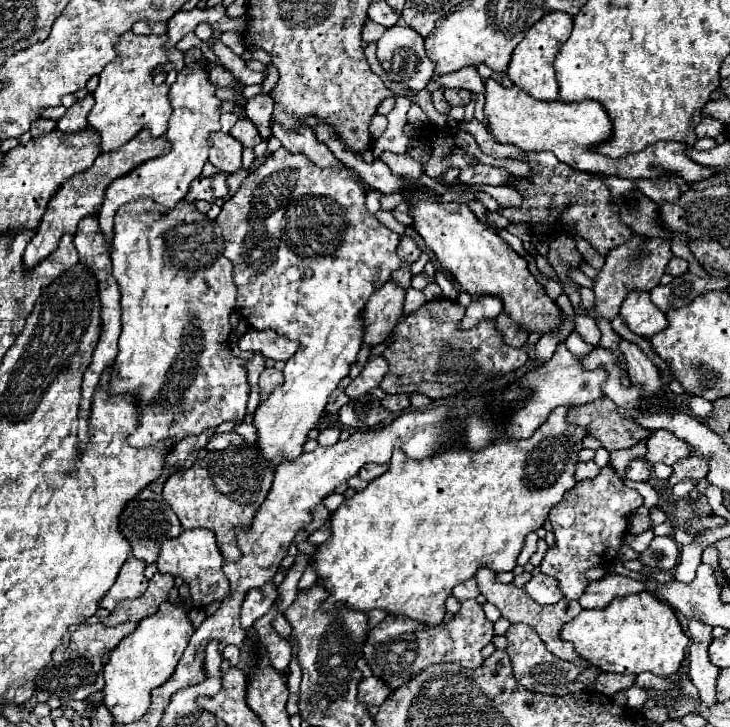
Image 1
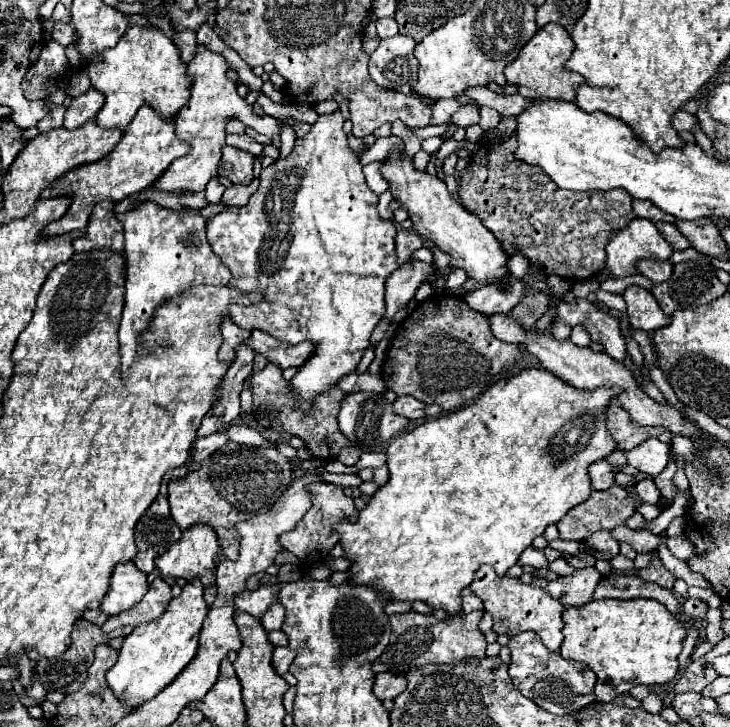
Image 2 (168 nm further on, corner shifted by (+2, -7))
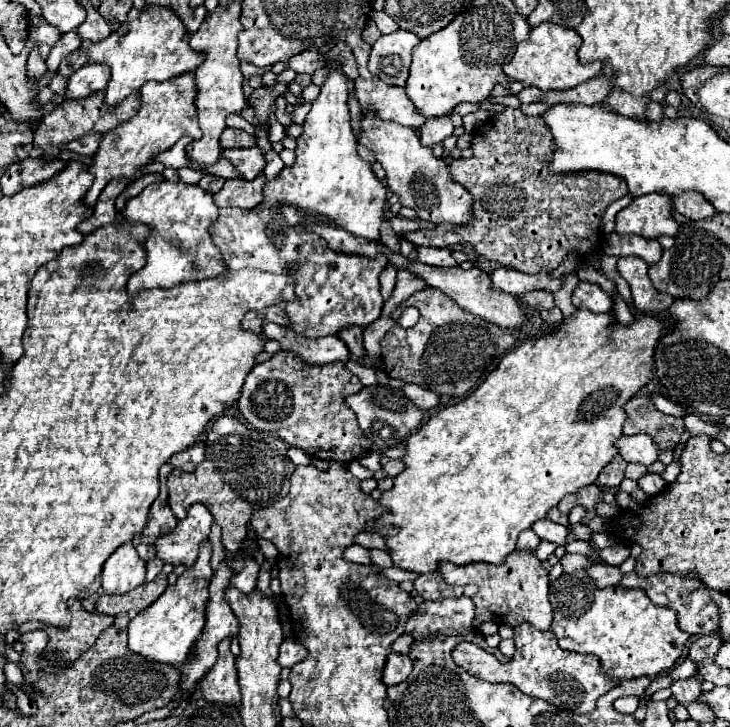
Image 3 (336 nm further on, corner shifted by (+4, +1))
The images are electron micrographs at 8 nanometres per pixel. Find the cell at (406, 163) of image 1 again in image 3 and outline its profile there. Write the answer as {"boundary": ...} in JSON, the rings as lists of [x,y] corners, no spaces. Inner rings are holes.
{"boundary":[[[438,117],[438,119],[428,119],[422,129],[420,129],[420,135],[422,135],[422,143],[432,147],[436,143],[442,143],[446,137],[450,137],[454,131],[454,125],[450,121],[450,117]]]}

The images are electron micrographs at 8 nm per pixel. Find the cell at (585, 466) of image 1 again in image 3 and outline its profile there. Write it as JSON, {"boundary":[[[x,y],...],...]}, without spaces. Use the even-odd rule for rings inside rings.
{"boundary":[[[616,455],[604,469],[602,473],[598,475],[598,485],[600,487],[618,487],[624,479],[624,469],[626,469],[626,463],[620,455]]]}

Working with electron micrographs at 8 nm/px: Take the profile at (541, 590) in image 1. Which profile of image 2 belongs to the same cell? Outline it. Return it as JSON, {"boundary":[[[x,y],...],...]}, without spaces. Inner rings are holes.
{"boundary":[[[594,567],[576,569],[576,573],[570,577],[558,577],[554,581],[548,581],[544,591],[548,591],[552,599],[558,599],[564,607],[582,607],[592,601],[592,593],[600,579],[602,575]]]}

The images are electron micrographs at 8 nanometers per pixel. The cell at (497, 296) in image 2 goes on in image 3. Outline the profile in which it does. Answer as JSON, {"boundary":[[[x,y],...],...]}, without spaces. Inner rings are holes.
{"boundary":[[[496,269],[492,275],[492,287],[510,295],[522,295],[536,289],[546,289],[550,293],[556,293],[564,285],[564,277],[550,277],[550,273],[514,273],[512,269]]]}

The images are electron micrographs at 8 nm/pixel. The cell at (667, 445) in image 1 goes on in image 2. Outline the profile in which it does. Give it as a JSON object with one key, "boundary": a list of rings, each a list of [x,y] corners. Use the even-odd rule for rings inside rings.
{"boundary":[[[652,437],[626,453],[626,459],[638,471],[656,477],[670,463],[670,445]]]}

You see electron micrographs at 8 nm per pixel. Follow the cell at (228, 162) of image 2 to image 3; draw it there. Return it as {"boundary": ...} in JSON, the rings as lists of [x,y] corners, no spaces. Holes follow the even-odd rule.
{"boundary":[[[258,147],[224,149],[222,151],[222,157],[226,157],[246,181],[252,181],[258,175],[262,175],[264,173],[264,167],[266,167],[264,153]]]}

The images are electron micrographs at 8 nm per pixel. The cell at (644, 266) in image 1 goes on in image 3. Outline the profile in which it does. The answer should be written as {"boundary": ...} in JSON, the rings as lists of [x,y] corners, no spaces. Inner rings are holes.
{"boundary":[[[650,193],[636,197],[616,215],[616,233],[636,233],[648,239],[676,235],[678,223],[674,221],[672,211],[670,195]]]}

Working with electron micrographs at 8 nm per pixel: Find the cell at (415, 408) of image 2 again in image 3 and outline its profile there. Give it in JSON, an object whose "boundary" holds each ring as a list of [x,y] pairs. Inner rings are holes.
{"boundary":[[[408,383],[408,385],[404,387],[404,393],[406,393],[408,399],[414,399],[414,403],[416,403],[420,409],[424,409],[424,411],[436,407],[438,401],[440,401],[440,397],[438,397],[436,393],[426,391],[426,389],[422,389],[422,387],[418,387],[418,385],[412,385],[412,383]]]}

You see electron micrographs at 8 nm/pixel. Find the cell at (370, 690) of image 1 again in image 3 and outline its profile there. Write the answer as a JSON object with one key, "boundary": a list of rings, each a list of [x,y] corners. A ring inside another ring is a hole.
{"boundary":[[[390,653],[386,667],[384,667],[384,683],[386,685],[398,685],[406,681],[406,677],[412,671],[412,659],[402,653]]]}

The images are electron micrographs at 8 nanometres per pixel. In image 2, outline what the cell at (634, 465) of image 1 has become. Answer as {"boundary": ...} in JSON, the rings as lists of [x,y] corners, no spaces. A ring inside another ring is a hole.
{"boundary":[[[640,479],[636,485],[634,485],[634,491],[638,493],[638,497],[646,503],[652,503],[656,505],[660,501],[660,491],[656,489],[654,481],[652,479]]]}

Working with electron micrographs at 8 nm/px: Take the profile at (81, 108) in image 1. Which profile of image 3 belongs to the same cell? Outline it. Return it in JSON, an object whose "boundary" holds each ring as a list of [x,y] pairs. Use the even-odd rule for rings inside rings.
{"boundary":[[[86,63],[78,71],[72,73],[68,81],[68,99],[82,99],[86,95],[92,95],[96,91],[104,91],[106,83],[110,79],[110,67],[102,63]]]}

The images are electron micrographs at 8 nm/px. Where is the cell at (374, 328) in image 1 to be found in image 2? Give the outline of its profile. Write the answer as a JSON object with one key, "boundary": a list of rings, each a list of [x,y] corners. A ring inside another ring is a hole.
{"boundary":[[[412,261],[410,265],[398,267],[386,279],[386,321],[392,321],[394,315],[406,307],[406,303],[414,297],[416,287],[426,281],[430,273],[434,273],[434,265]]]}

